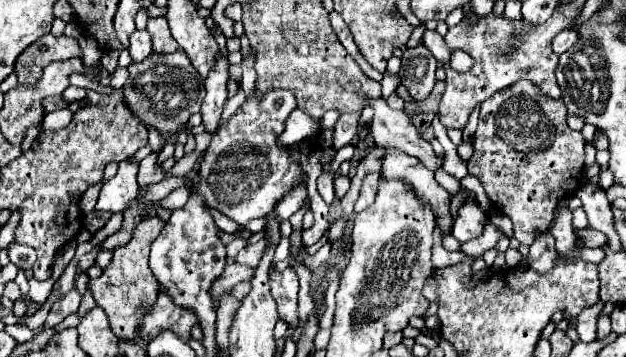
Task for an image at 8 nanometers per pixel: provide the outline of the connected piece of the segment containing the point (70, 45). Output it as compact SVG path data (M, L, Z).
M42 35L32 43L20 59L16 59L16 75L18 85L22 87L36 87L36 83L42 77L44 67L50 61L66 61L72 57L82 57L80 45L72 37L54 37L54 35Z

